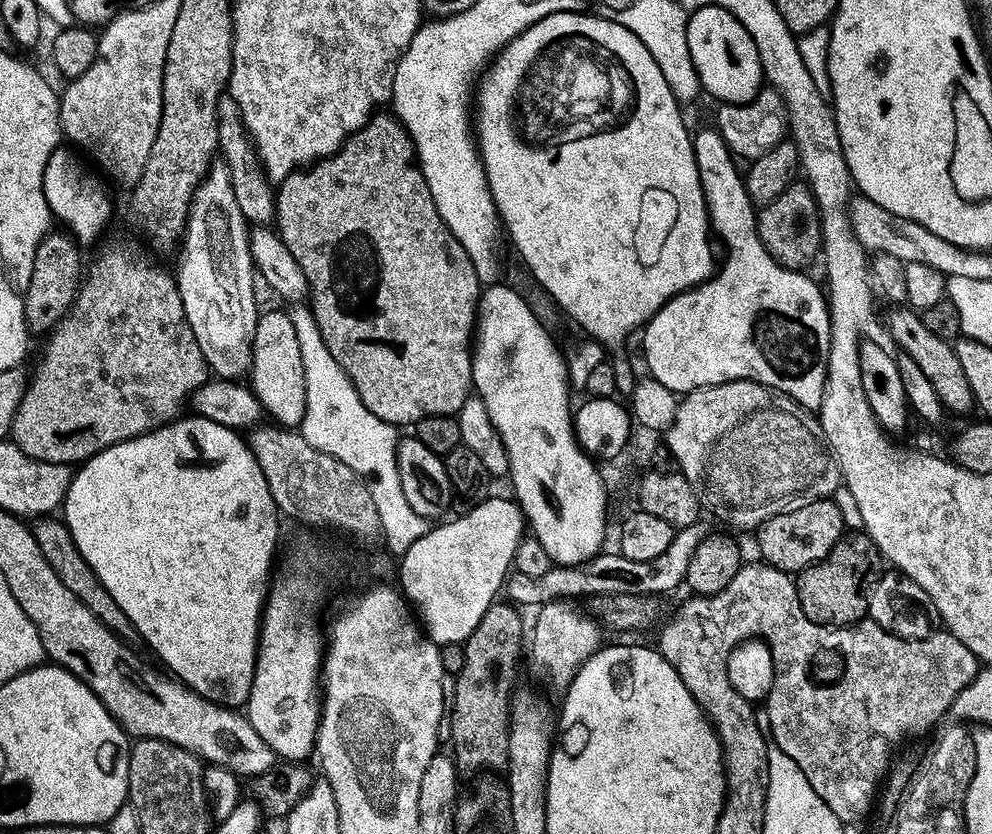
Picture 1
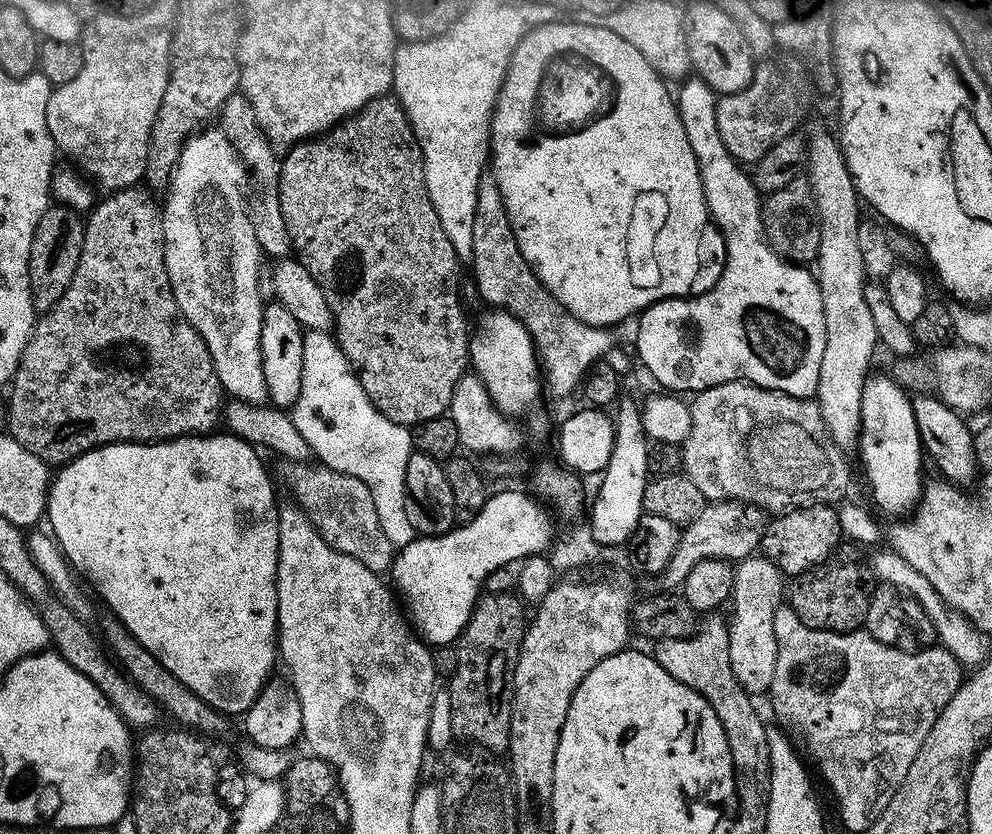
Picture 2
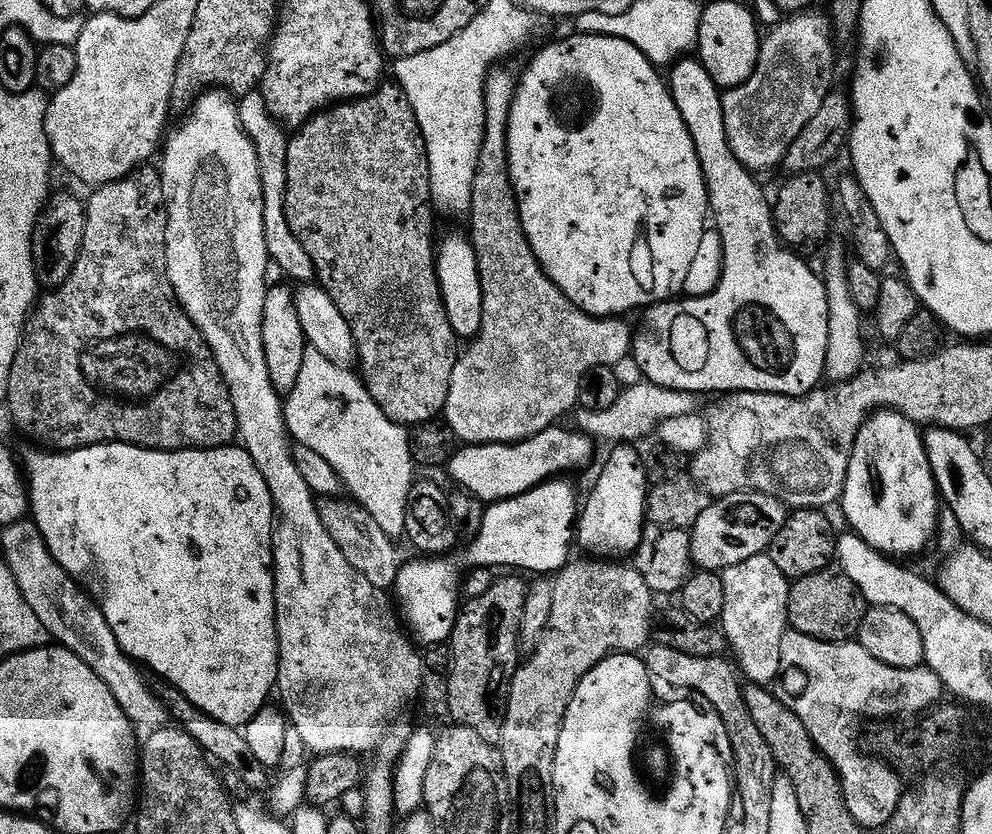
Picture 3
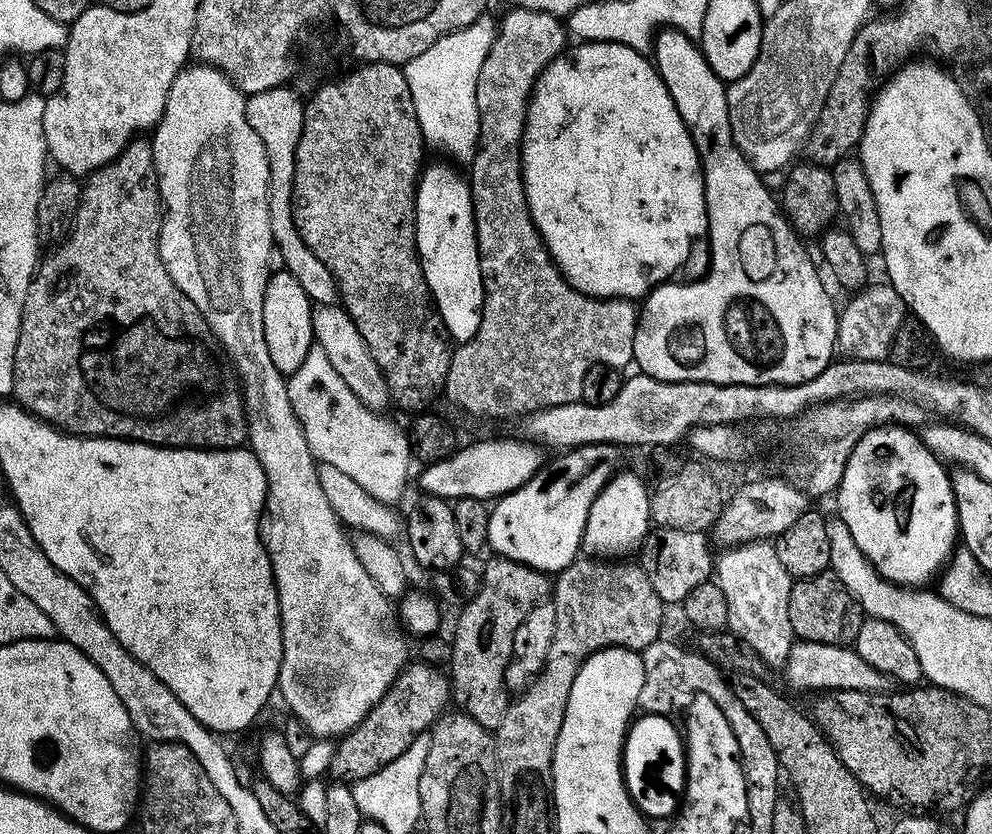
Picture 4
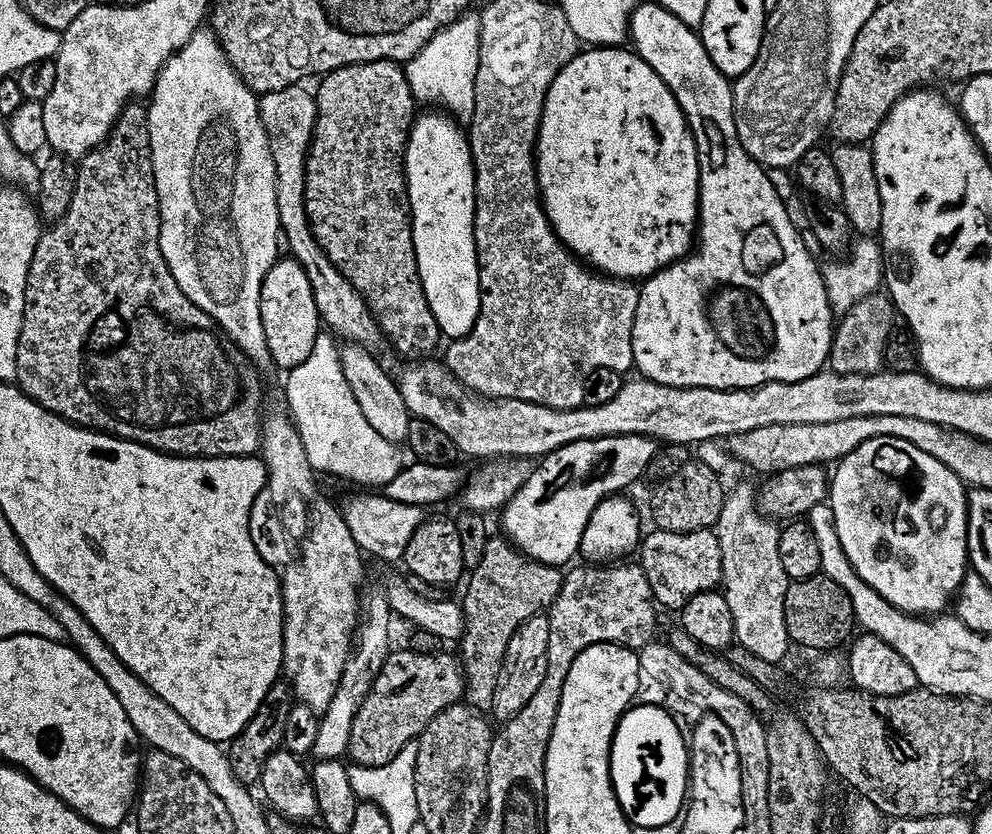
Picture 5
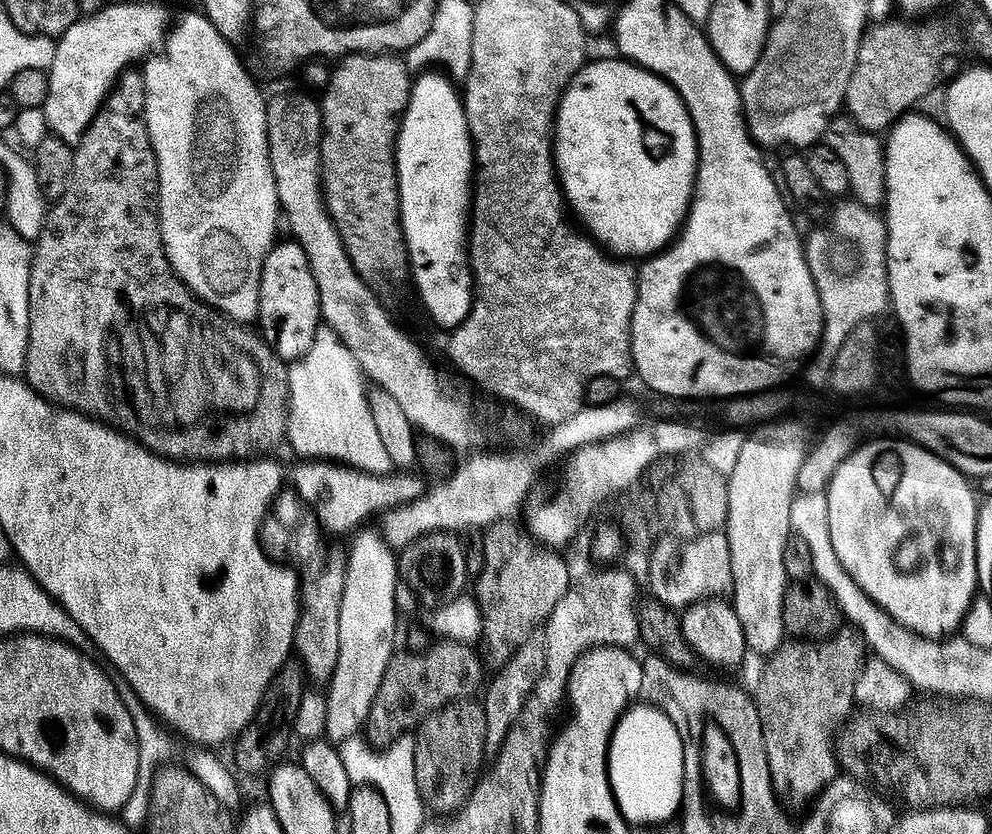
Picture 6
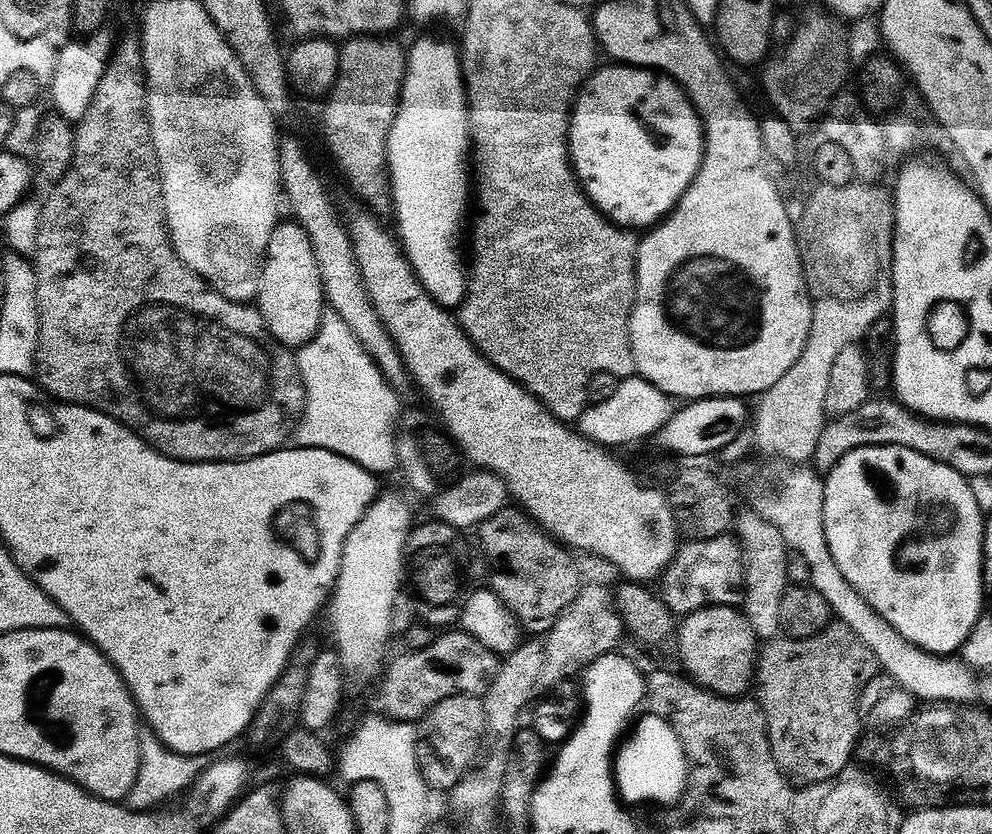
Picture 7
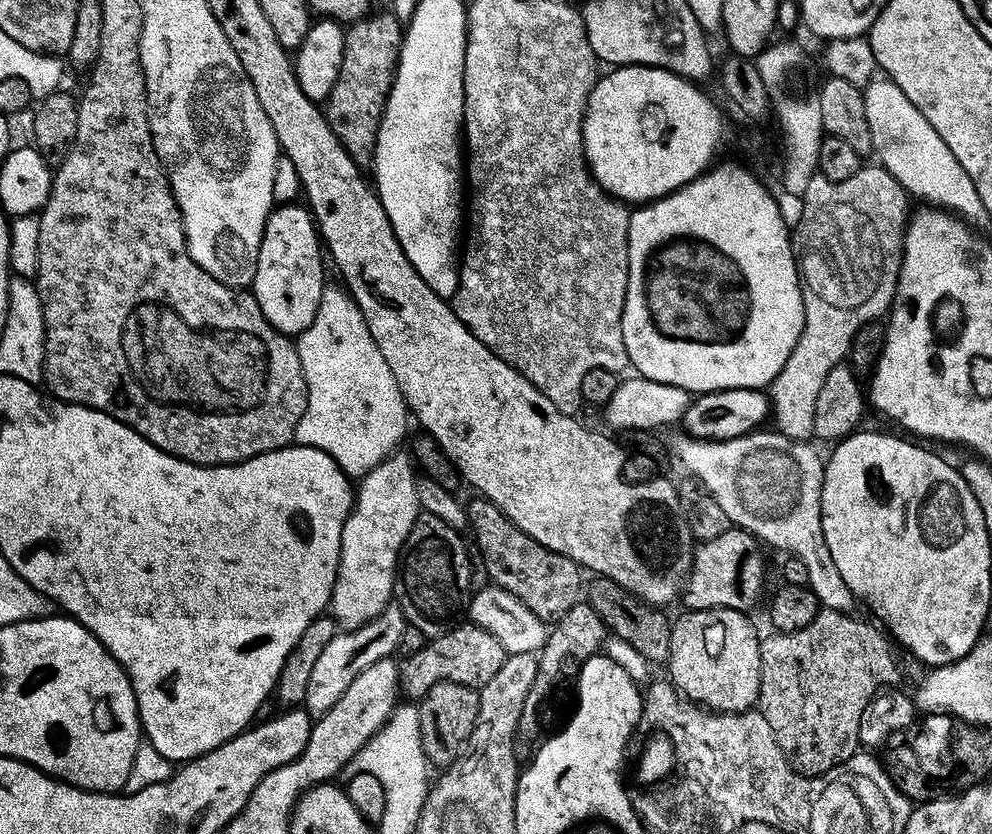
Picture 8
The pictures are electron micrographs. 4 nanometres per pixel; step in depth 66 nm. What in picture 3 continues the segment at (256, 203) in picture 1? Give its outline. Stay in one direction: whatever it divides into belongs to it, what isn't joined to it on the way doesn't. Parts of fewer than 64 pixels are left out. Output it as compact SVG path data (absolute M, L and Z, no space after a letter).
M259 90L247 92L244 96L239 97L238 111L242 130L248 135L254 146L254 152L258 154L262 198L264 199L262 226L266 234L268 259L275 267L277 264L289 276L289 278L287 277L289 281L311 281L314 273L310 254L306 254L306 246L302 246L302 242L298 242L298 238L294 234L294 230L290 230L290 222L286 222L286 210L284 209L286 202L286 146L289 133L286 131L285 125L270 114Z

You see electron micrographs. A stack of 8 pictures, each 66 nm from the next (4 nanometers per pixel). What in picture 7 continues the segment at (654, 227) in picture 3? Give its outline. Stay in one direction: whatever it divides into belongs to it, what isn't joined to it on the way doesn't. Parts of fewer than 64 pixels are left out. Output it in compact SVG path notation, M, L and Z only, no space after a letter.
M619 62L609 63L609 68L597 67L592 75L584 81L572 106L572 115L568 117L568 158L572 161L572 170L576 174L576 180L584 189L588 201L613 224L629 230L644 230L661 221L674 205L680 201L682 194L690 186L690 182L696 177L696 171L700 168L700 159L704 156L704 125L700 115L696 113L688 97L684 95L683 88L675 80L655 71L631 64Z

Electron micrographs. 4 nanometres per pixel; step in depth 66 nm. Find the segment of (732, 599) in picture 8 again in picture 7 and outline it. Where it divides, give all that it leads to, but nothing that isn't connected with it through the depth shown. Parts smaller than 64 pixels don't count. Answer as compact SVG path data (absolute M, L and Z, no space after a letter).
M732 534L705 540L685 539L664 568L659 584L660 599L668 605L669 612L680 618L709 604L739 605L744 598L744 552L739 539Z

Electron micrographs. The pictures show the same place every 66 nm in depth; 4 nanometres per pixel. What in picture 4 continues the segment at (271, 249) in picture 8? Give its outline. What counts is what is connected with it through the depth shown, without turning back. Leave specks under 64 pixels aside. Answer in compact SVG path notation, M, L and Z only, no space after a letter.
M287 270L273 271L268 278L266 294L262 302L262 330L266 334L266 350L270 350L270 362L278 366L285 378L299 370L306 362L306 354L312 347L312 299L302 290L298 278Z

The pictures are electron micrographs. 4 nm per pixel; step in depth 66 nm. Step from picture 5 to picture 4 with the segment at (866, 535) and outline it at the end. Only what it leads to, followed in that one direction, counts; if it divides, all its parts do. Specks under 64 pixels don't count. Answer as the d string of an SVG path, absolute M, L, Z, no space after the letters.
M881 426L868 429L864 437L854 446L854 450L846 462L846 470L842 474L842 482L840 483L838 491L835 493L834 499L836 499L837 506L840 507L838 519L846 526L846 530L850 530L850 538L858 546L858 550L868 559L869 564L876 569L877 574L892 584L899 586L927 585L924 583L926 583L936 571L939 573L941 569L949 563L950 557L957 547L960 523L958 522L958 514L956 513L954 490L952 489L949 469L923 444L919 435L917 435L911 427Z

